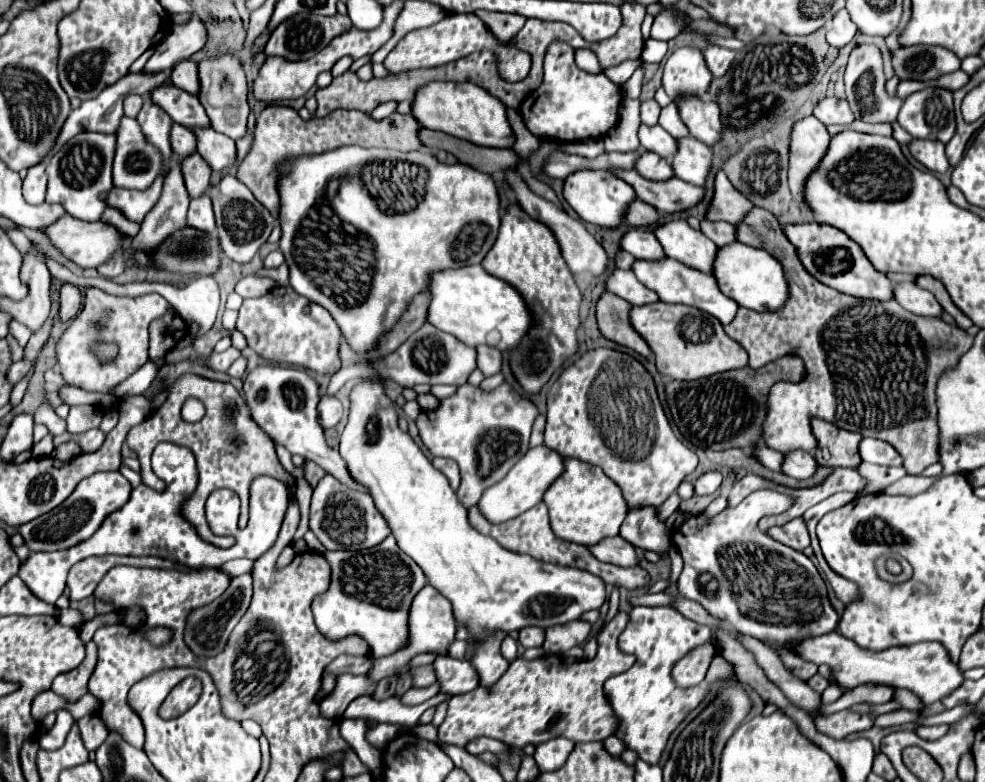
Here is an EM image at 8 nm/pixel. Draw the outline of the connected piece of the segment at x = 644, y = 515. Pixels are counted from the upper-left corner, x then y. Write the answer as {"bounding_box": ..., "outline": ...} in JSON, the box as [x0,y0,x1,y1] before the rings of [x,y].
{"bounding_box":[620,507,670,557],"outline":[[[654,507],[632,509],[620,527],[620,537],[638,549],[658,553],[660,557],[668,555],[670,549],[670,531],[658,521]]]}

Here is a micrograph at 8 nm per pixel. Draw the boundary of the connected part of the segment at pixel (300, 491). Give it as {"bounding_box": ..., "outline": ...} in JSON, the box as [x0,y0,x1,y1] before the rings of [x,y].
{"bounding_box":[294,479,312,539],"outline":[[[306,479],[296,481],[296,489],[294,489],[294,499],[300,505],[300,523],[296,529],[296,539],[302,539],[302,535],[308,531],[308,507],[310,507],[310,497],[312,497],[312,487]]]}

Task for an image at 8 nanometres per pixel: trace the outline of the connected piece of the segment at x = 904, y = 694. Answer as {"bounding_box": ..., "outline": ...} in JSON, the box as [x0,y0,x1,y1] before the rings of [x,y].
{"bounding_box":[894,688,924,712],"outline":[[[895,688],[894,689],[894,699],[899,702],[902,708],[918,712],[924,709],[924,704],[922,703],[921,699],[916,696],[911,691],[902,688]]]}

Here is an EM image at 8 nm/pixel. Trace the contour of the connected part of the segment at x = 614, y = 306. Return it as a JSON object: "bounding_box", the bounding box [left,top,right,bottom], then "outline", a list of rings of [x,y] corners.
{"bounding_box":[596,293,652,359],"outline":[[[602,293],[596,303],[598,329],[608,341],[628,347],[648,359],[652,351],[644,343],[644,339],[632,329],[632,325],[628,321],[628,309],[630,309],[628,301],[620,299],[618,295],[612,295],[612,293]]]}

